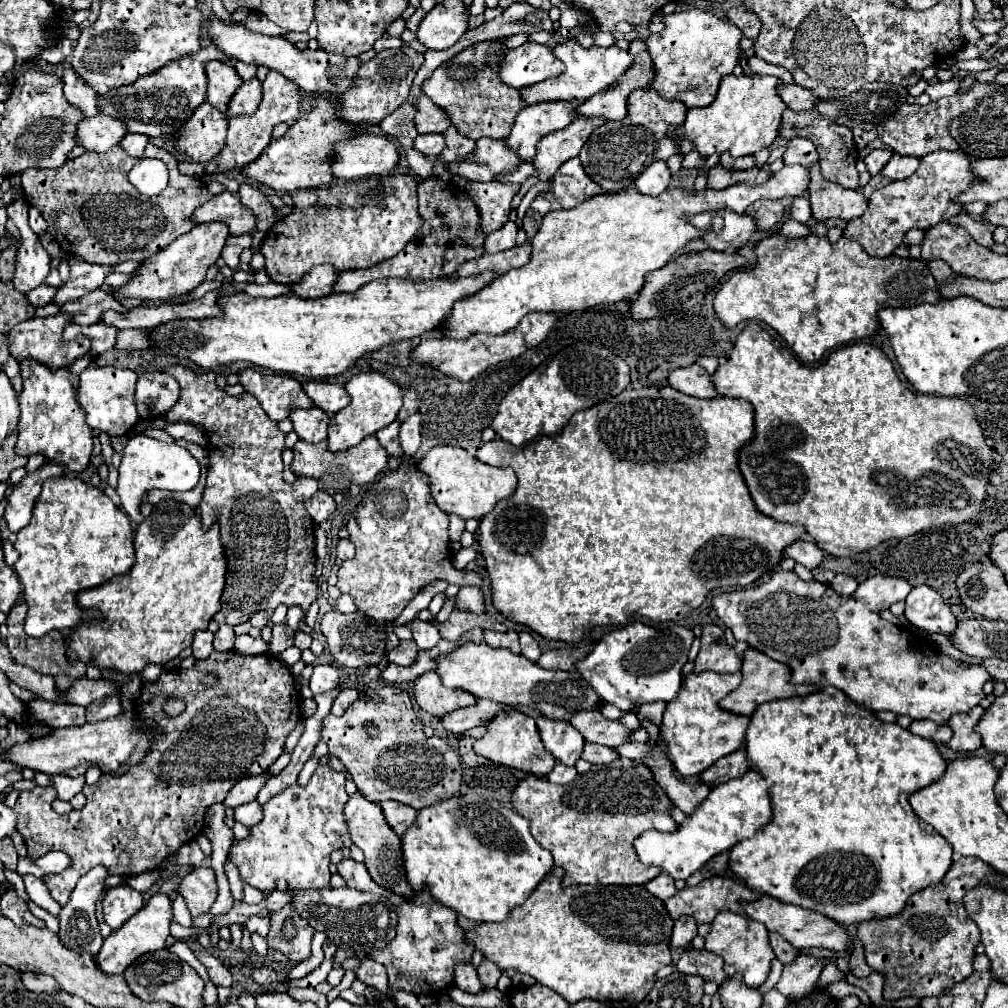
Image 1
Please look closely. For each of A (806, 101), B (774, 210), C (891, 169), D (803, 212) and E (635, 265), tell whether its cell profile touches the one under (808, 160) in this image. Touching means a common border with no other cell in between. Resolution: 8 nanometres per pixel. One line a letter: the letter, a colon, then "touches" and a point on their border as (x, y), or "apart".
A: apart
B: apart
C: apart
D: apart
E: touches (796, 164)

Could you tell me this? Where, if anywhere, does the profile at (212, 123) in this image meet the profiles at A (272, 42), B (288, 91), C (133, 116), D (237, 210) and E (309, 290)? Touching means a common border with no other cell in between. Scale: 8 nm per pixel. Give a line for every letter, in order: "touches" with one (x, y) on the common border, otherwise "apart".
A: apart
B: touches (225, 140)
C: touches (188, 119)
D: apart
E: apart

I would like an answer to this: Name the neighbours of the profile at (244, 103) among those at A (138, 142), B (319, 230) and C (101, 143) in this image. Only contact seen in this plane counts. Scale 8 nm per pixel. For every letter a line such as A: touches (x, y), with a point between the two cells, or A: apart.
A: apart
B: apart
C: apart

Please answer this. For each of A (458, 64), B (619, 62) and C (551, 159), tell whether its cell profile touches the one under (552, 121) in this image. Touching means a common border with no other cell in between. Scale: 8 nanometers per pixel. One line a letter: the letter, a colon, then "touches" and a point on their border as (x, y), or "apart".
A: touches (515, 121)
B: touches (556, 100)
C: touches (551, 134)

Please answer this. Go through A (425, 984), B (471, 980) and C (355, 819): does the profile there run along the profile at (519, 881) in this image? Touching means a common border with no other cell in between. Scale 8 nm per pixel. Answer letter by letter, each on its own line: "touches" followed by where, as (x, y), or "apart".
A: touches (437, 901)
B: apart
C: touches (405, 866)

